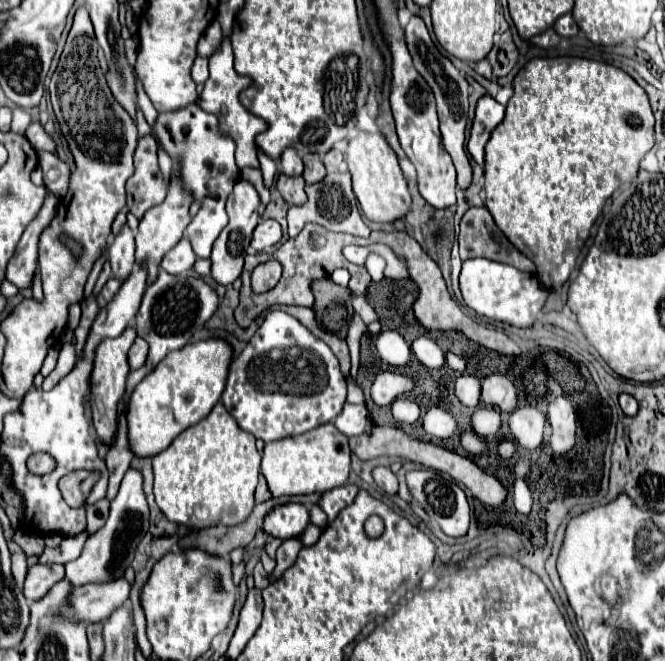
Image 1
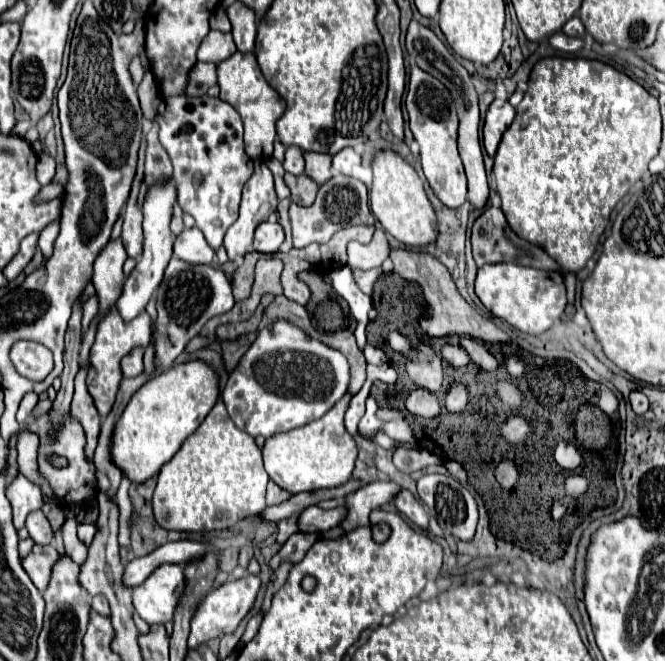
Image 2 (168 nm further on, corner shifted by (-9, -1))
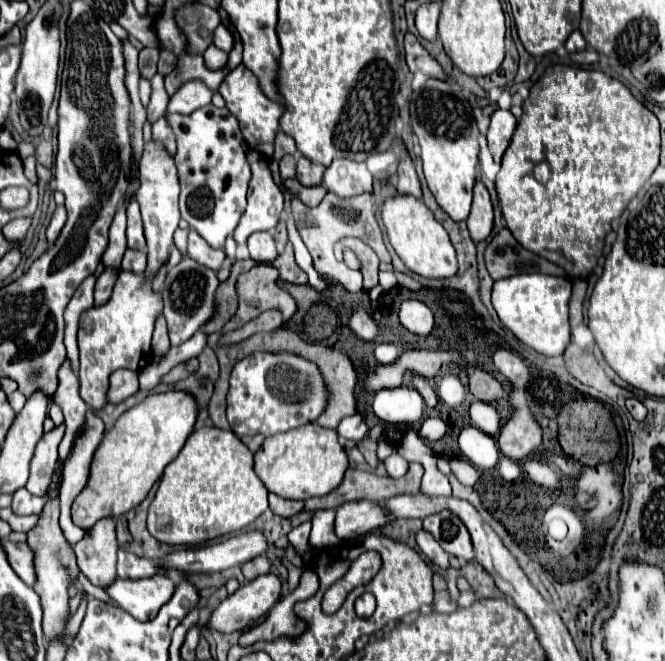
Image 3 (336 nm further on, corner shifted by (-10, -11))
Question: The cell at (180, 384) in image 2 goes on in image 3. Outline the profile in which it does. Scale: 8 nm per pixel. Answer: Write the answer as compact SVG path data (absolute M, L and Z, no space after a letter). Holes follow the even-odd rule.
M168 391L168 393L160 393L160 395L150 395L142 403L134 405L124 415L120 415L120 419L114 423L114 427L104 433L104 437L94 453L94 459L90 463L88 483L72 503L74 525L80 529L90 529L96 521L100 521L104 517L116 519L116 517L124 515L126 511L134 509L136 505L140 505L144 501L144 497L148 495L150 487L160 479L164 467L184 447L188 435L192 433L196 413L198 413L198 407L196 407L194 399L190 399L190 395L186 395L182 391Z

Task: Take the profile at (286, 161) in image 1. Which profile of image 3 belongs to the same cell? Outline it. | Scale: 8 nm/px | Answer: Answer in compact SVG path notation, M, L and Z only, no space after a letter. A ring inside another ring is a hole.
M284 155L280 159L280 175L282 175L282 179L296 175L296 157L294 155Z

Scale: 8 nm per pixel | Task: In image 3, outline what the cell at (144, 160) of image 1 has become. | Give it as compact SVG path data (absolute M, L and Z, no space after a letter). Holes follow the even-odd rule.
M162 115L158 121L154 121L154 125L152 125L152 137L154 139L162 139L162 143L166 143L166 149L170 153L176 151L176 137L174 137L172 127L166 121L166 115Z

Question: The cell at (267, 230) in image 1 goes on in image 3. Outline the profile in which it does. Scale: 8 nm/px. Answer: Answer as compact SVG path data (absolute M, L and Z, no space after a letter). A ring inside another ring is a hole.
M268 231L250 235L248 237L248 251L250 251L250 257L258 263L272 263L274 257L278 255L276 243Z

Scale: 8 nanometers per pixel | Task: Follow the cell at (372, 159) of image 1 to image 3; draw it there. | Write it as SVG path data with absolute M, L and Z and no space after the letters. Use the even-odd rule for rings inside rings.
M396 195L394 199L388 199L384 203L382 221L386 225L386 233L394 251L410 271L426 279L450 279L458 273L458 259L450 237L424 203L418 203L418 199Z

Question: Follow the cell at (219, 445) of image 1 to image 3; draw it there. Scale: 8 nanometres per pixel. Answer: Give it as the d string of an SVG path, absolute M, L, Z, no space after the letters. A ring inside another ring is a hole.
M202 427L194 431L186 439L178 457L172 463L168 463L168 467L164 469L156 497L148 509L150 535L168 545L198 545L248 527L268 507L268 499L266 499L268 491L254 473L252 465L254 465L254 455L232 431L222 431L216 427Z

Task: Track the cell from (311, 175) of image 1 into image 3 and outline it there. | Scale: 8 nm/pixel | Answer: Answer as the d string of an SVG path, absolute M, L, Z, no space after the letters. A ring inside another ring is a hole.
M300 157L298 159L298 165L296 165L296 179L302 183L302 185L320 185L322 181L322 171L326 167L306 159L306 157Z

